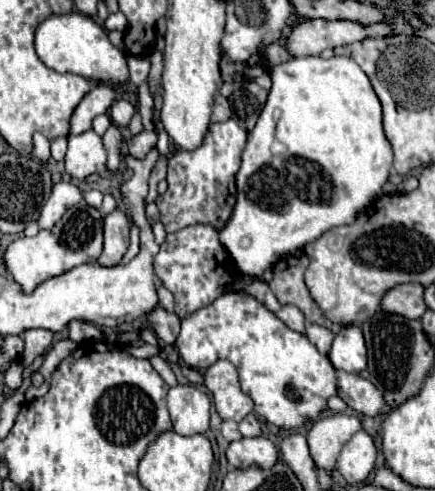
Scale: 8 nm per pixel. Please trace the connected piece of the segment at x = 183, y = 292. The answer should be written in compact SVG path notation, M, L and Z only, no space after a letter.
M189 225L169 233L161 251L155 255L155 275L175 297L175 315L185 319L201 307L211 305L219 295L233 289L237 273L225 247L219 243L219 233L211 225Z

